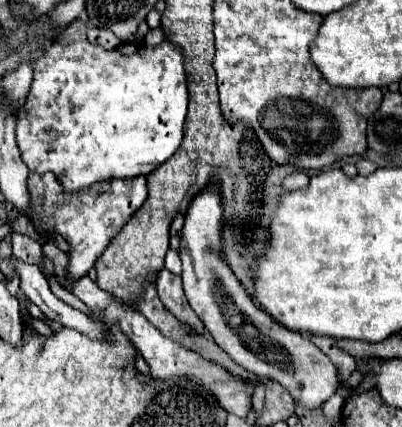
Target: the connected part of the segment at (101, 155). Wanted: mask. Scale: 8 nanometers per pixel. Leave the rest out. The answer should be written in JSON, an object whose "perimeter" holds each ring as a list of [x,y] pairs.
{"perimeter":[[[76,18],[54,42],[52,46],[36,60],[34,66],[34,82],[30,88],[30,94],[26,98],[26,106],[20,112],[18,126],[16,126],[16,140],[20,148],[20,156],[24,164],[28,166],[30,172],[36,174],[46,174],[52,172],[56,180],[60,182],[62,190],[68,194],[80,192],[100,180],[108,178],[132,178],[132,176],[148,176],[154,172],[158,166],[162,166],[180,146],[182,142],[182,130],[184,130],[184,120],[186,120],[186,108],[188,108],[188,88],[186,88],[186,72],[182,64],[182,50],[170,42],[162,42],[158,46],[146,46],[146,44],[120,44],[116,50],[106,50],[102,46],[90,44],[86,38],[88,26],[82,18]]]}

